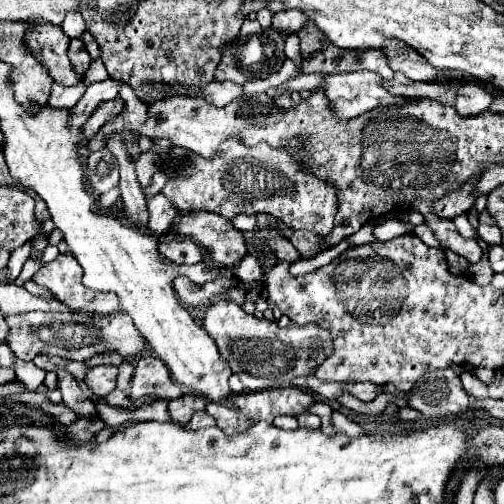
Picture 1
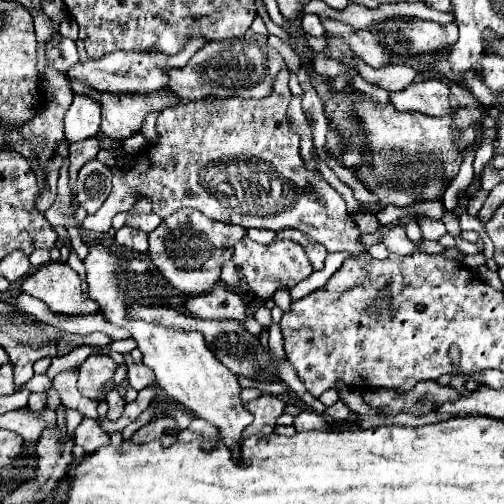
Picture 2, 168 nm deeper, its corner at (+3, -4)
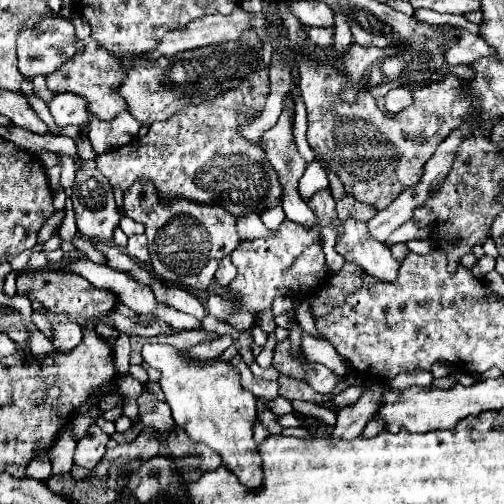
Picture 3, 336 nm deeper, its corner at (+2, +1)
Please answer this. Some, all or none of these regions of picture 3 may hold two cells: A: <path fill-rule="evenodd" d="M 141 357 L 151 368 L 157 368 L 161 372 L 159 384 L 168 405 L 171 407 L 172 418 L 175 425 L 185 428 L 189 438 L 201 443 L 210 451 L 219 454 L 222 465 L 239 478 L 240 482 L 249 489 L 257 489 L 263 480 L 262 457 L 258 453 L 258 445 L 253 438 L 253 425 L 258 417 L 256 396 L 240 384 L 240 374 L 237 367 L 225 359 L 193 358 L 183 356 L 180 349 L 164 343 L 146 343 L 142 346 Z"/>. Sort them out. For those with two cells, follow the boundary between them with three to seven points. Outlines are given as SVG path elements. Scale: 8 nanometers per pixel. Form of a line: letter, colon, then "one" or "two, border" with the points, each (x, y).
A: one

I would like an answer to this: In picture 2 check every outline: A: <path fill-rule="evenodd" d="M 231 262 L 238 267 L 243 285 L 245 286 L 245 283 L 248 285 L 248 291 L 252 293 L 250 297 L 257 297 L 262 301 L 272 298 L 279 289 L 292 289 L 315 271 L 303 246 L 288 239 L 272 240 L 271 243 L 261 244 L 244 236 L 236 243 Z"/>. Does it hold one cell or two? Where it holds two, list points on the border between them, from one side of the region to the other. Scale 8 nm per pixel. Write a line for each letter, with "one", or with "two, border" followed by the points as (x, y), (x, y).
A: one

